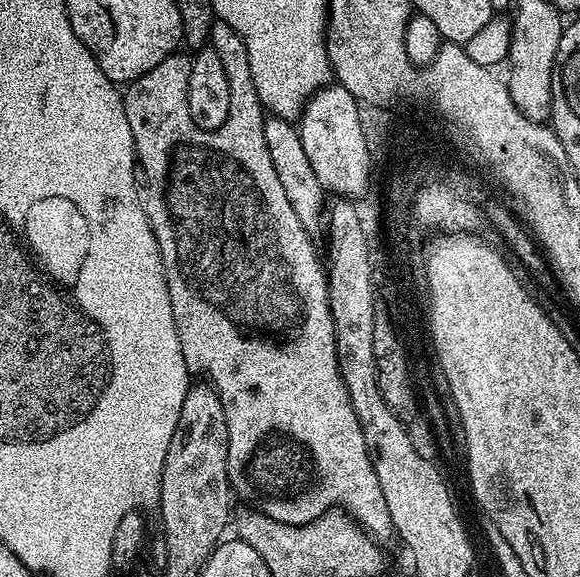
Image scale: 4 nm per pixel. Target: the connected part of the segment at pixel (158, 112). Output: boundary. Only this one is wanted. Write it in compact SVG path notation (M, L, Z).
M216 19L211 25L209 45L217 51L217 55L221 55L221 64L229 78L229 115L220 121L215 129L198 129L193 119L189 119L187 88L191 57L186 52L179 51L167 56L153 67L152 71L147 71L145 75L130 82L123 93L123 106L130 130L133 132L136 160L142 176L143 173L145 175L147 185L146 189L144 183L144 209L153 235L157 239L163 274L169 287L173 319L181 343L181 355L192 374L204 373L207 376L204 378L215 388L215 394L219 396L221 407L225 411L227 478L232 494L238 500L240 497L243 503L250 503L257 507L260 513L282 525L307 525L317 520L322 513L338 507L342 512L354 517L366 533L376 539L384 539L383 537L392 536L393 533L389 507L385 507L385 494L381 492L381 483L377 483L377 471L373 471L373 463L365 447L365 435L361 435L361 423L357 423L357 415L353 415L353 403L349 403L349 391L341 379L339 356L335 346L335 324L327 290L327 271L321 260L320 250L319 253L315 250L315 245L311 242L312 234L303 226L301 219L297 219L297 211L293 211L289 204L289 198L277 180L277 170L269 160L269 147L265 147L263 126L265 110L257 95L257 87L253 87L253 71L249 71L249 51L245 51L245 43L237 35L237 31L229 27L229 23Z

